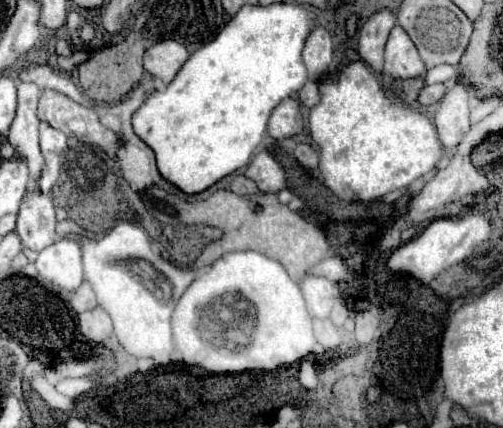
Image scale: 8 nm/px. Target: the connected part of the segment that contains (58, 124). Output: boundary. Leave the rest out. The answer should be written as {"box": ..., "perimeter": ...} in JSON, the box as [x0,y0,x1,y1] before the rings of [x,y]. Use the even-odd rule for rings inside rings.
{"box":[39,89,117,159],"perimeter":[[[45,89],[39,99],[39,119],[59,131],[69,131],[77,135],[77,139],[83,139],[85,143],[101,147],[111,159],[117,159],[117,133],[103,127],[95,111],[75,103],[67,95]]]}

